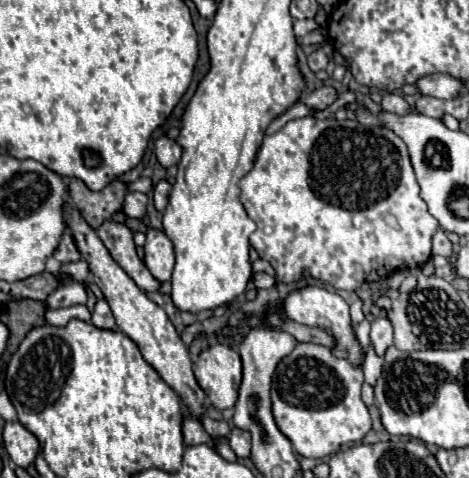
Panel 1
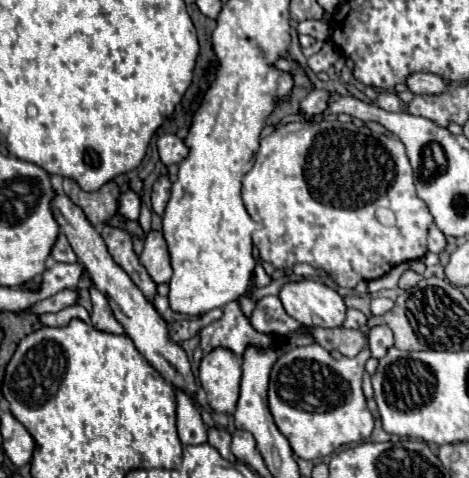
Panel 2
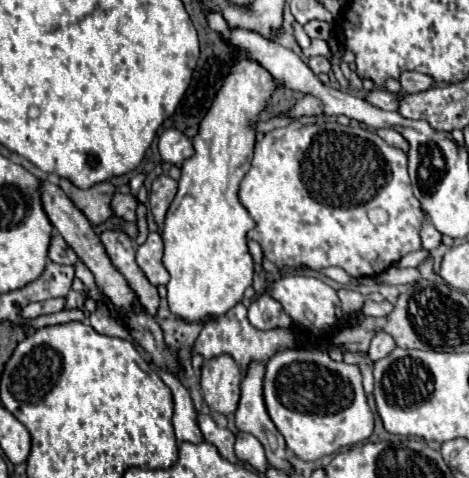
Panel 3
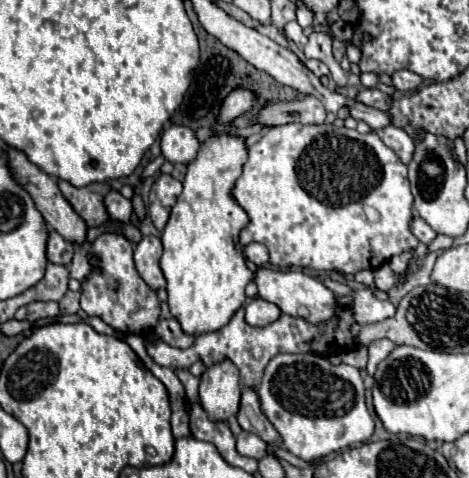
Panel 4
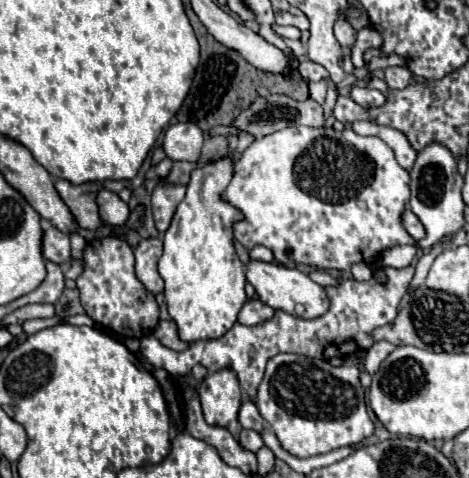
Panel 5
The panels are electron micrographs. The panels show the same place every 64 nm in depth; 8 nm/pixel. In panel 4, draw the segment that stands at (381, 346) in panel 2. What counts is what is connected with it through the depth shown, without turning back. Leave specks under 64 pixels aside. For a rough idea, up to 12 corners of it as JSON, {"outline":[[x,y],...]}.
{"outline":[[388,338],[368,346],[368,374],[376,372],[396,344]]}

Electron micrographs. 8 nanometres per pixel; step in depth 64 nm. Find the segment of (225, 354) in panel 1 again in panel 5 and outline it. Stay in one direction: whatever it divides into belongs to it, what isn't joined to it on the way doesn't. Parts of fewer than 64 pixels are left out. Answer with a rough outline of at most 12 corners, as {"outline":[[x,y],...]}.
{"outline":[[230,368],[208,374],[198,388],[204,418],[228,426],[242,388]]}

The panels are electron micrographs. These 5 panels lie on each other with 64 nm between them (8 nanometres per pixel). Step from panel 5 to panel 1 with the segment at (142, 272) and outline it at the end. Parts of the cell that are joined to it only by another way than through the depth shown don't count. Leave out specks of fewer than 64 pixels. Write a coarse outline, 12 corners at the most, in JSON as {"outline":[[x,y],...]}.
{"outline":[[148,228],[144,264],[160,282],[174,268],[174,246],[162,230]]}

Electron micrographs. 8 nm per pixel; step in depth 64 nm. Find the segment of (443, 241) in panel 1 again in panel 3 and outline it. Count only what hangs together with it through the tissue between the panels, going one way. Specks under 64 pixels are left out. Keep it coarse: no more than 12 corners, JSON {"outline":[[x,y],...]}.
{"outline":[[428,220],[422,224],[420,236],[428,252],[442,244],[442,234]]}

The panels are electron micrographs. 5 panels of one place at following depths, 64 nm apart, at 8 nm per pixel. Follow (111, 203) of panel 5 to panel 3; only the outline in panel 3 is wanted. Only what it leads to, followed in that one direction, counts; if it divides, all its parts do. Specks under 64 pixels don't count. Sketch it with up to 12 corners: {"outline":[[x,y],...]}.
{"outline":[[116,192],[112,210],[118,218],[136,222],[138,200]]}

